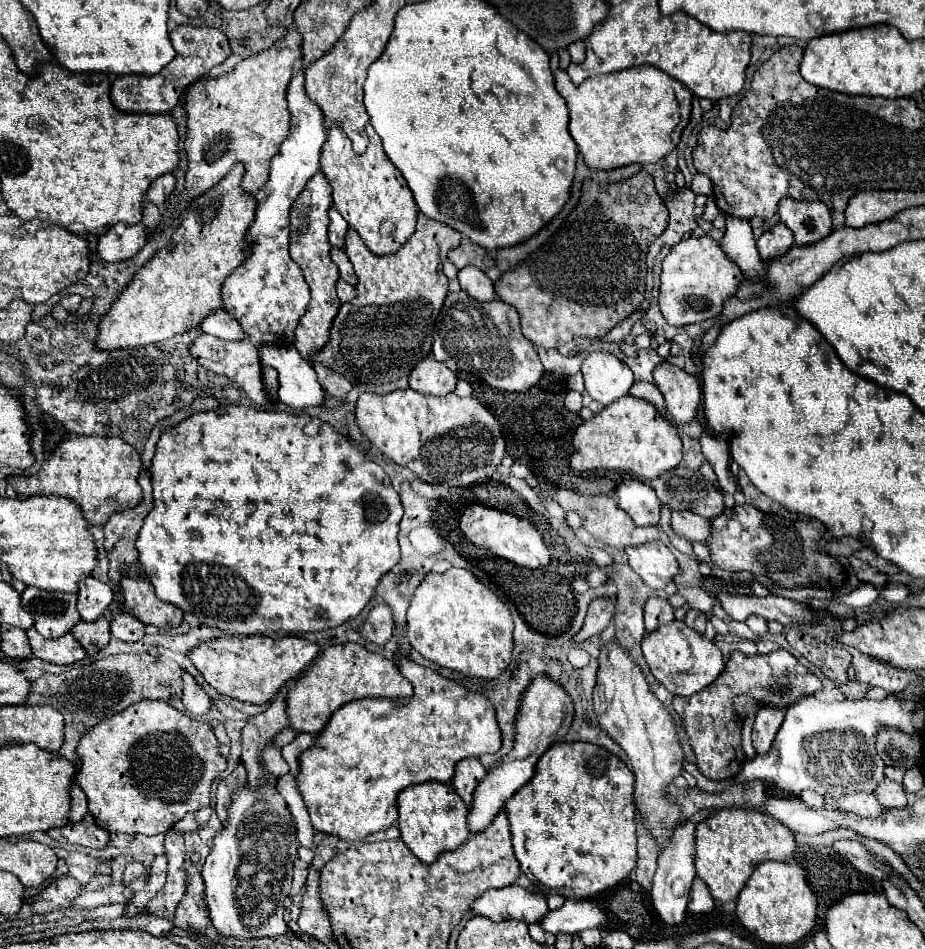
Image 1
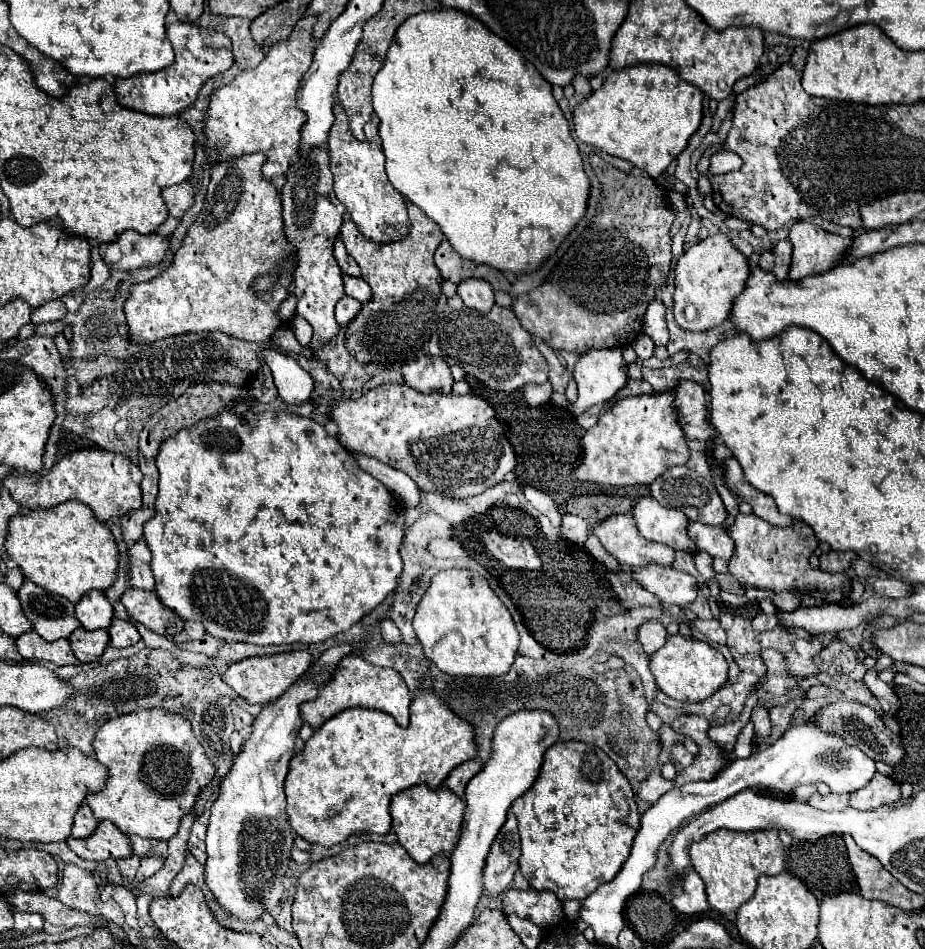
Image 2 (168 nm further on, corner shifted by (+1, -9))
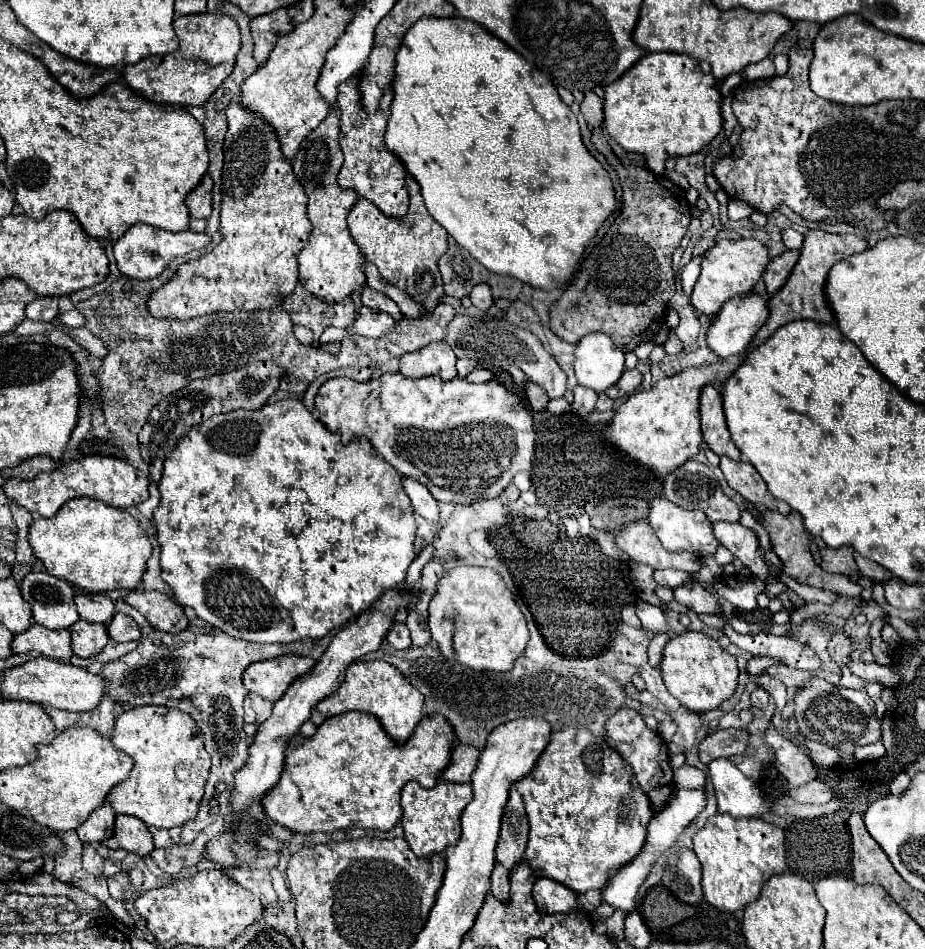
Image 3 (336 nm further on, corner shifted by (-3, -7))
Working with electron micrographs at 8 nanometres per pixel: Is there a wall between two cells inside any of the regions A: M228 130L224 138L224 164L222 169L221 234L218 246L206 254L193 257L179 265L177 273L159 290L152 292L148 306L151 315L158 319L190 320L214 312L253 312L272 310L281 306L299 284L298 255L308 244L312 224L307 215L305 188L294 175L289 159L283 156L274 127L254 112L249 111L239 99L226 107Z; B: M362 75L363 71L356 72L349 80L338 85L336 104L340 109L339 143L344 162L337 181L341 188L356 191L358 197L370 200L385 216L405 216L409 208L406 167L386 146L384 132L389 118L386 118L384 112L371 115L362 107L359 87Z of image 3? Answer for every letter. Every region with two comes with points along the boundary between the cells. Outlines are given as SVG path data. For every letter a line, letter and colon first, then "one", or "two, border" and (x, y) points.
A: one
B: one

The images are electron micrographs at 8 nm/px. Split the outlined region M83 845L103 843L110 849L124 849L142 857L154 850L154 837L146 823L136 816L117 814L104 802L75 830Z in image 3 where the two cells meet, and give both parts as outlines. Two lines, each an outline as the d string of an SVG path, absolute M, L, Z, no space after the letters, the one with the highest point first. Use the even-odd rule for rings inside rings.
M104 802L90 813L87 820L76 828L77 836L83 845L103 843L114 835L115 816L117 813L110 803Z
M117 814L115 816L114 835L103 842L110 849L124 849L142 857L154 850L154 837L146 823L136 816Z

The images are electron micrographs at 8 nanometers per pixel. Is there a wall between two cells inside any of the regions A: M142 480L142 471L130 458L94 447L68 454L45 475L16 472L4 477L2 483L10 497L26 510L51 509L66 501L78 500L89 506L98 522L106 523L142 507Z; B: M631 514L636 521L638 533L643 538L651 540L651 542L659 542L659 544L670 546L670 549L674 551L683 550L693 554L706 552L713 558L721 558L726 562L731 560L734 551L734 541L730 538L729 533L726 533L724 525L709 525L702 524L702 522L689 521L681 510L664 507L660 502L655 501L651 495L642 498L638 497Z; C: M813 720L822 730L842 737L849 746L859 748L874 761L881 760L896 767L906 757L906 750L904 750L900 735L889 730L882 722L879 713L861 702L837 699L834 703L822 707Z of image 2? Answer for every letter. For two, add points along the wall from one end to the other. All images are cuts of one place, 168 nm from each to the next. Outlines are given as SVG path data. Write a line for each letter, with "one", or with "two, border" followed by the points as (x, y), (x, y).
A: one
B: two, border (689, 521), (686, 525), (686, 535), (697, 551)
C: one

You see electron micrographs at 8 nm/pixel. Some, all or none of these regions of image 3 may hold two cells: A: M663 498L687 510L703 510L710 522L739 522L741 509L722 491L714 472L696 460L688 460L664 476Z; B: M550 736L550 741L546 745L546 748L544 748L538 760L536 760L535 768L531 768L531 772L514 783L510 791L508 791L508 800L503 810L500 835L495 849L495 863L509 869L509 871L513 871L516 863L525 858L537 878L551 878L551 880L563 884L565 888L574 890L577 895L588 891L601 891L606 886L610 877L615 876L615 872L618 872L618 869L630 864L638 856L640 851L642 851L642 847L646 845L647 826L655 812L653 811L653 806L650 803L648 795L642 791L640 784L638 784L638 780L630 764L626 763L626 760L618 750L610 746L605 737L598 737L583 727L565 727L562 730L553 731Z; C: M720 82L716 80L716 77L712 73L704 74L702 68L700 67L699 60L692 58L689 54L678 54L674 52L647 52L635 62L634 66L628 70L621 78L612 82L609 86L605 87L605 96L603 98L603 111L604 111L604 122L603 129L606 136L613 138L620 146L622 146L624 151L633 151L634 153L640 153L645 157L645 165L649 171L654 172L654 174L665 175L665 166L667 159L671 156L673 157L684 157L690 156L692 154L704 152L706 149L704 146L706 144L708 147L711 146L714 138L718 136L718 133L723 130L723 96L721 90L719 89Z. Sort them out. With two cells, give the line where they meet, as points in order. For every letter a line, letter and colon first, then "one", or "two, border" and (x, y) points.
A: one
B: two, border (512, 785), (521, 795), (528, 820), (528, 837), (524, 857)
C: one

